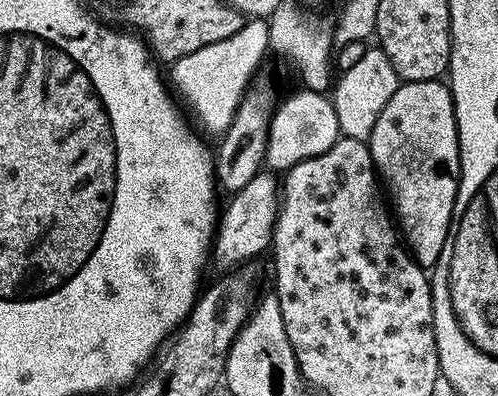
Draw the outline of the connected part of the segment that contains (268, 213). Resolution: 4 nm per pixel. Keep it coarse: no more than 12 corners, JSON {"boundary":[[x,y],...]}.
{"boundary":[[259,170],[228,197],[212,267],[233,270],[270,247],[279,180]]}

